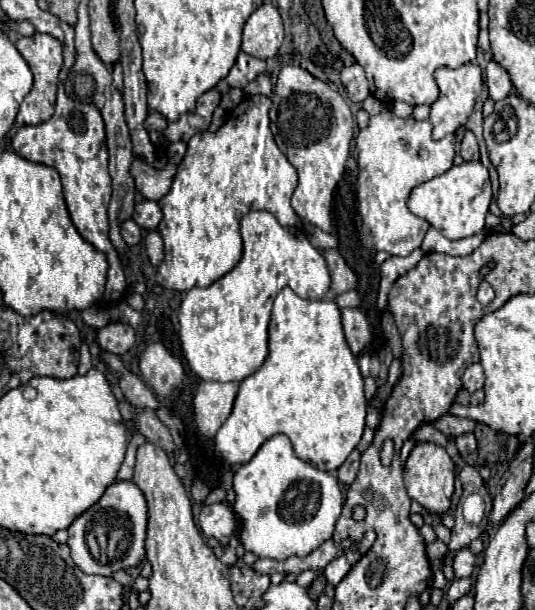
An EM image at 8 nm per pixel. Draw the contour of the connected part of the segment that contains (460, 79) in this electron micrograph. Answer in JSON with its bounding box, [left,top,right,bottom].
[430,64,482,140]

